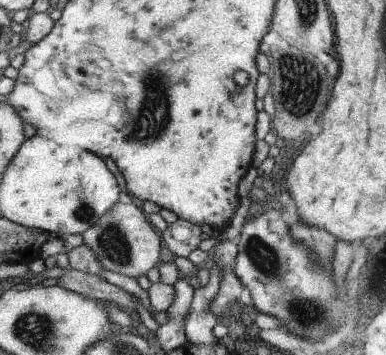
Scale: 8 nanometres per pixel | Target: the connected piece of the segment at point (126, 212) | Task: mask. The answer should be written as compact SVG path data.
M116 202L81 234L83 243L96 254L101 270L135 277L160 262L160 233L140 212L137 203Z

